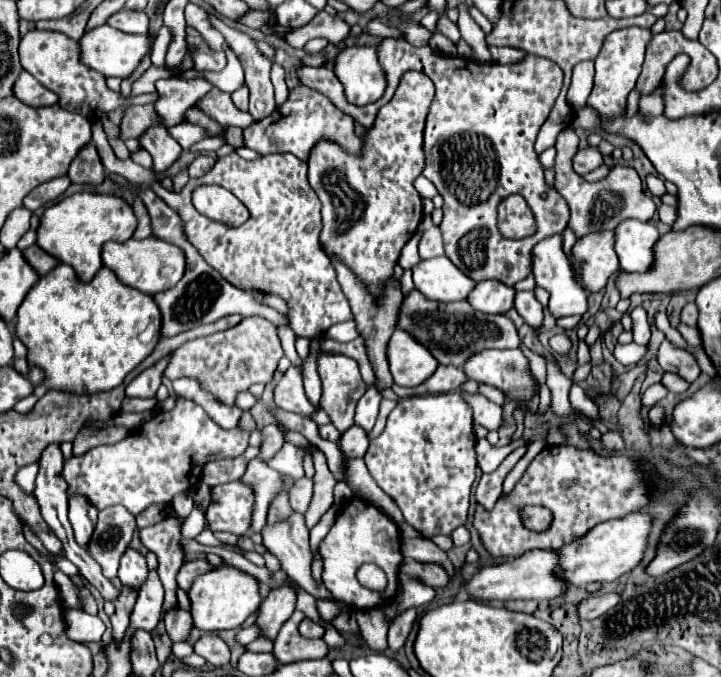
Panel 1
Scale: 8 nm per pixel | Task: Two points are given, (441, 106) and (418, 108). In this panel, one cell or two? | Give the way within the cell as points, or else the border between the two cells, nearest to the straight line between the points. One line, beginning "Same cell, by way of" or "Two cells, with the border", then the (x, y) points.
Two cells, with the border (368, 128), (374, 124), (378, 111), (394, 96), (403, 72), (414, 70), (425, 73), (435, 85), (435, 97), (425, 120), (424, 151), (426, 163)

